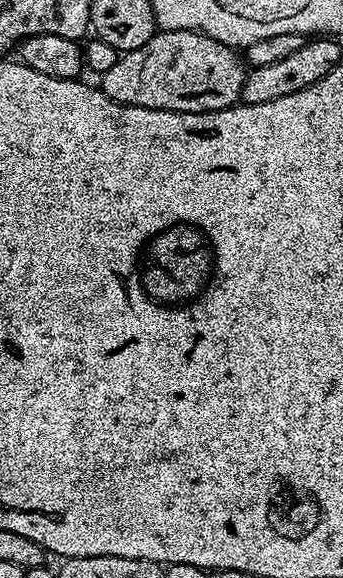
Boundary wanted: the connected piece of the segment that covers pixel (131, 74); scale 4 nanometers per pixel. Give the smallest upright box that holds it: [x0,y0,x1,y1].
[101,29,248,113]

